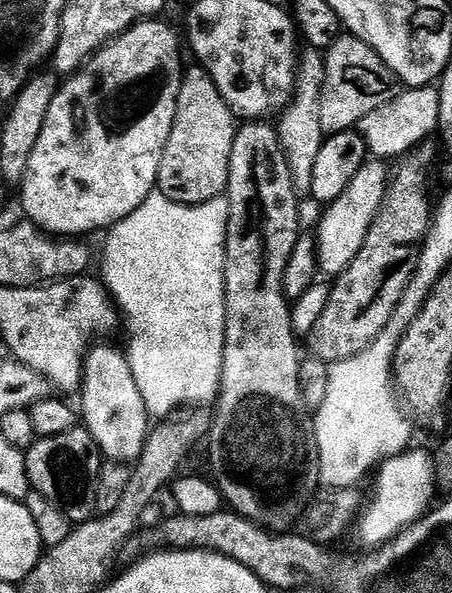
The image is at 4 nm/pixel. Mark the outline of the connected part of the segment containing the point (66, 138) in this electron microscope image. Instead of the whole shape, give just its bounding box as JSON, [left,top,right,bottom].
[20,18,182,238]

